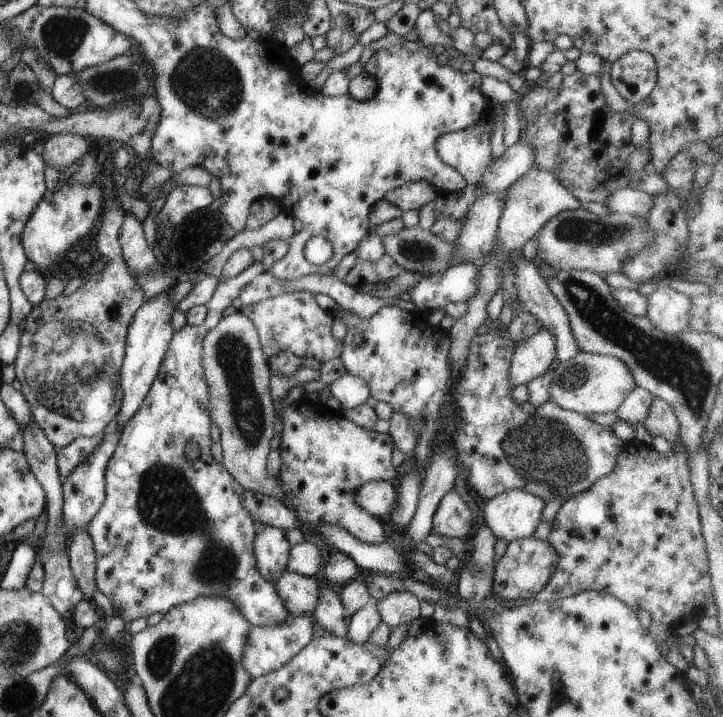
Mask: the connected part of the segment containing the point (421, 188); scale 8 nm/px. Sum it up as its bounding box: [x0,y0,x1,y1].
[384,180,437,212]

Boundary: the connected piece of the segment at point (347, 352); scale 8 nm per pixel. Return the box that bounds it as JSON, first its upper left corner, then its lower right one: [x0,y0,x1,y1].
[331,306,452,472]

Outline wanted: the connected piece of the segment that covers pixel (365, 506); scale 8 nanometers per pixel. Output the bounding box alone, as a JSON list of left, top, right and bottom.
[352,480,396,520]

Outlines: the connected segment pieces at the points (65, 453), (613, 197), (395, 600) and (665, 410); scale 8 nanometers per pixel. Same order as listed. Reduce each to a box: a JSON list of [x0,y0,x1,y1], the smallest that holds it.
[[57,433,106,480],[604,188,656,218],[377,592,421,626],[644,397,680,447]]

